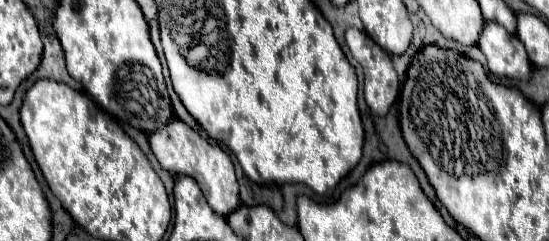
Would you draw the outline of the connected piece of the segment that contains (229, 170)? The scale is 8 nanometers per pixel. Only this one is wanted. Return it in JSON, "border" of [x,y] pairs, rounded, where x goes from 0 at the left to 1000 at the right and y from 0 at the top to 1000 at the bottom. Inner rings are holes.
{"border":[[[315,485],[308,519],[286,535],[282,552],[271,552],[271,593],[297,701],[304,701],[311,726],[344,726],[362,759],[377,842],[395,892],[413,900],[424,867],[435,859],[435,768],[428,734],[428,693],[421,651],[403,610],[381,602],[322,485]]]}

